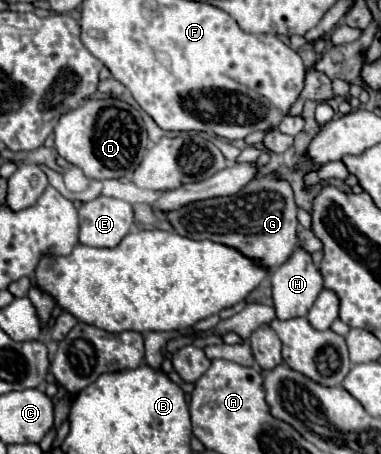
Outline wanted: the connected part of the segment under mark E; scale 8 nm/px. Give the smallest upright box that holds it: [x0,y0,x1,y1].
[78,198,132,248]

